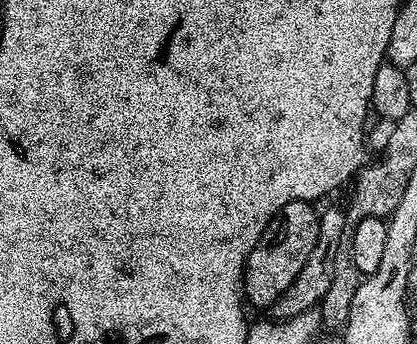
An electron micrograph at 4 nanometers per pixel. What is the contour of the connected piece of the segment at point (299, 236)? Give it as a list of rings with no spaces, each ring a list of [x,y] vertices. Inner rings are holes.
[[[291,201],[277,211],[277,215],[267,225],[259,241],[251,249],[243,272],[243,295],[253,307],[272,308],[279,296],[299,277],[299,269],[307,265],[311,249],[319,237],[319,211],[312,202]]]

